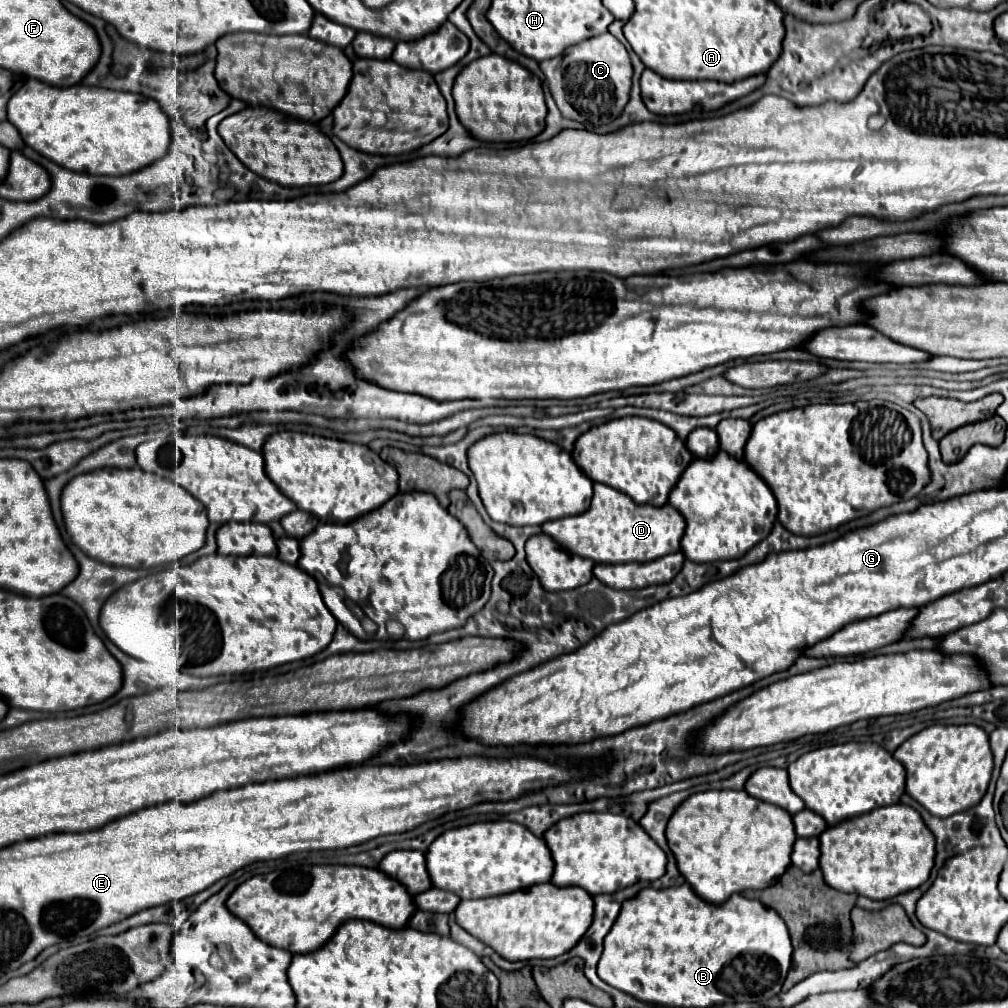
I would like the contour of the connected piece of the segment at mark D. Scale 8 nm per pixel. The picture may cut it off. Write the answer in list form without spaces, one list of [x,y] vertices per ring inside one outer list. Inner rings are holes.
[[[594,483],[594,497],[584,513],[548,521],[542,525],[542,531],[568,553],[592,559],[594,563],[626,563],[654,561],[678,553],[684,525],[684,517],[670,505],[638,505],[628,495],[602,483]]]

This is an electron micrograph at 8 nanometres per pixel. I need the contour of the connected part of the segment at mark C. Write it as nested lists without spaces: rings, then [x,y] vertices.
[[[610,33],[572,45],[562,55],[542,61],[542,73],[548,79],[550,93],[564,117],[580,121],[586,127],[608,125],[622,113],[632,87],[632,63],[624,45]]]

